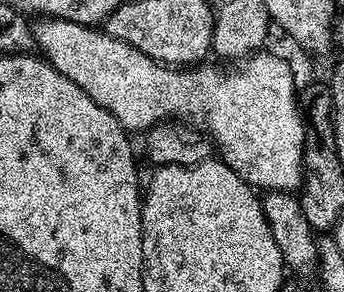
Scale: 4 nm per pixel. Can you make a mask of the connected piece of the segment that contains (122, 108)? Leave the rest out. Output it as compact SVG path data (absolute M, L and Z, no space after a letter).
M60 18L36 22L39 23L34 23L33 33L38 53L53 68L57 68L57 72L73 80L77 88L81 88L93 101L101 104L101 108L109 111L123 125L124 130L146 132L164 120L174 120L192 128L202 127L223 163L233 168L233 172L237 172L237 176L241 176L256 191L295 192L302 186L305 123L297 101L295 74L285 59L267 54L268 52L256 52L247 55L238 64L228 65L231 66L228 70L222 70L219 66L199 66L203 64L176 68L145 56L145 52L121 40L110 38L106 32L94 26L73 24Z

